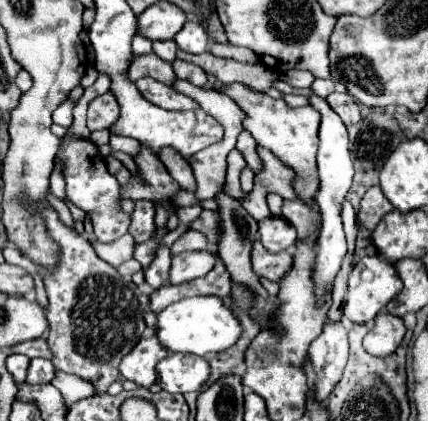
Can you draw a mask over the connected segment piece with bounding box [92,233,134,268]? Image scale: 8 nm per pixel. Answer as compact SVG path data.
M126 233L110 244L101 244L96 241L92 246L98 256L102 256L106 262L110 262L110 266L118 268L122 262L126 262L126 260L132 258L134 240L132 240L132 236L129 233Z

